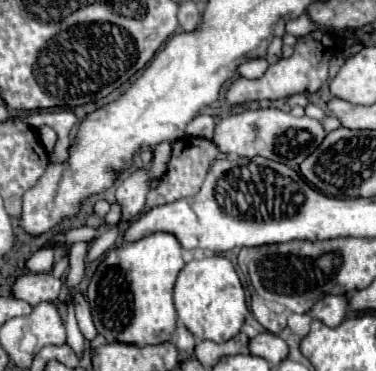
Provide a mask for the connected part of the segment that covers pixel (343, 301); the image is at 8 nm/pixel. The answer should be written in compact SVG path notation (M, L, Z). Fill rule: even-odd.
M326 295L312 309L310 315L320 319L328 327L338 327L348 313L348 297L346 295Z

